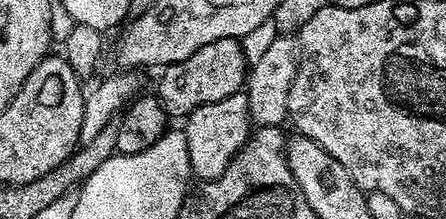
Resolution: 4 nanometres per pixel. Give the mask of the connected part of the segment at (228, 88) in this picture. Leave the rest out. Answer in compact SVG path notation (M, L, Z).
M235 37L230 39L214 39L214 43L206 43L206 47L198 47L194 55L182 59L173 65L163 66L160 77L160 86L154 89L155 96L159 97L162 107L168 112L169 118L187 118L198 107L206 107L206 103L218 103L218 99L226 99L226 95L234 95L245 88L248 80L250 62L244 54L244 46Z

